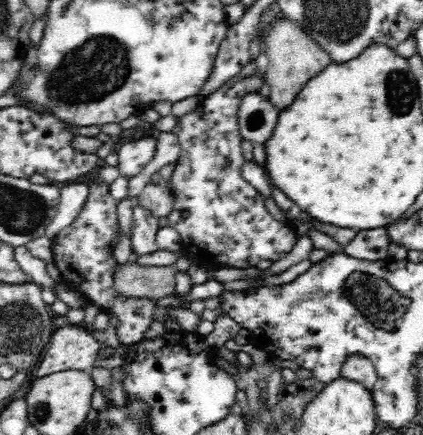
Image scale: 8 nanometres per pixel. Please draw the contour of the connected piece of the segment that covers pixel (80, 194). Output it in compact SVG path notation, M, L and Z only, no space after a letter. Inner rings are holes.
M63 184L60 189L58 216L46 226L45 235L53 239L61 230L72 225L82 212L90 195L89 184Z

